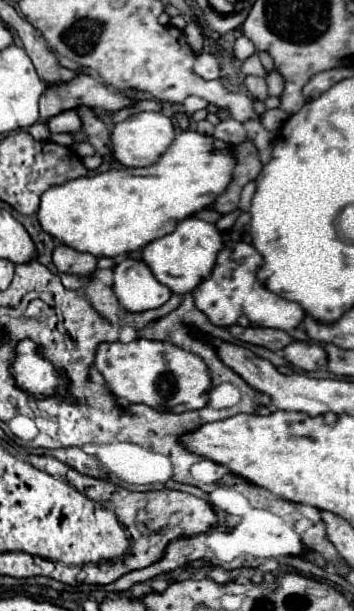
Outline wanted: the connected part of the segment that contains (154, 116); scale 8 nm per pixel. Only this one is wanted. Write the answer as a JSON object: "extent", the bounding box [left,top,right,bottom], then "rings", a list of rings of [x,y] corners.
{"extent":[111,112,175,168],"rings":[[[139,112],[129,116],[127,120],[115,124],[111,132],[111,144],[113,144],[113,156],[127,168],[143,168],[155,164],[161,154],[171,146],[175,140],[175,126],[171,118],[167,118],[163,112]]]}

